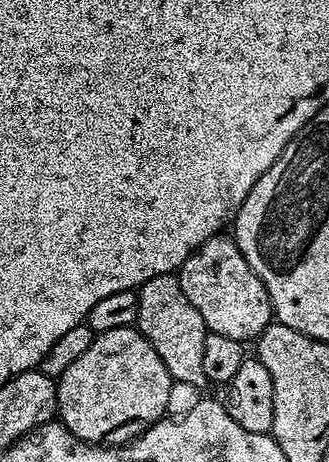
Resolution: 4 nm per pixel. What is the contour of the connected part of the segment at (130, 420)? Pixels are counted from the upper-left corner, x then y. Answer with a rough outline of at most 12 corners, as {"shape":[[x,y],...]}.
{"shape":[[138,327],[57,378],[57,416],[118,446],[168,415],[173,381]]}

